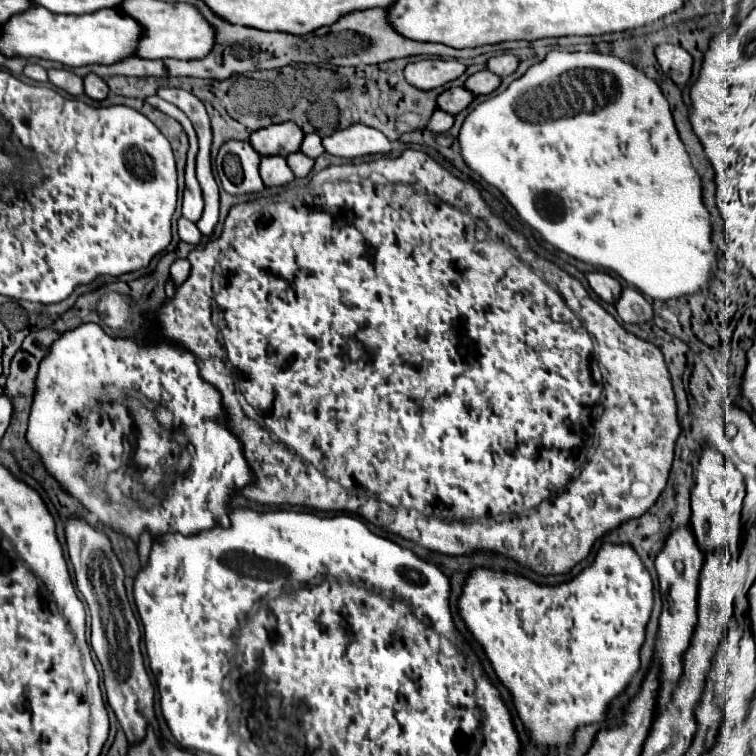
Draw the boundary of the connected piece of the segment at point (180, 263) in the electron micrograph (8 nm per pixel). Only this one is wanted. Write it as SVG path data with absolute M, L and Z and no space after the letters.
M174 260L172 268L170 268L170 274L172 274L176 286L182 284L188 278L188 274L190 274L190 262L188 260Z

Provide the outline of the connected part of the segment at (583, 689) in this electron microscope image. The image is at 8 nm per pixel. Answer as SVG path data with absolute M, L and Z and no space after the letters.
M604 544L594 560L594 564L586 570L582 570L576 578L572 578L570 582L564 582L560 586L538 586L532 580L526 580L524 576L518 574L508 574L508 572L496 572L496 570L486 570L486 568L476 568L464 584L462 596L458 600L458 608L460 614L468 626L468 630L474 634L474 638L484 646L484 652L488 656L488 660L492 662L498 678L502 680L502 684L512 692L514 698L514 706L516 712L520 716L520 720L524 722L524 726L528 728L528 732L532 734L532 738L540 744L568 744L572 740L572 734L578 726L584 724L592 724L592 722L602 722L604 714L608 710L608 704L626 690L626 686L630 684L632 676L636 674L636 670L640 668L640 646L644 642L644 628L648 624L650 612L652 612L652 580L648 570L644 568L644 564L640 562L638 554L634 552L634 548L626 546L626 544Z

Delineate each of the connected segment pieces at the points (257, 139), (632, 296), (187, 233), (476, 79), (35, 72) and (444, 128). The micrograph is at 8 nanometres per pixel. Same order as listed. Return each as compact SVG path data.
M282 122L252 132L250 142L260 156L270 156L270 154L288 156L300 150L302 138L304 132L294 122Z
M624 288L616 302L618 316L624 322L646 322L652 318L650 302L634 288Z
M184 216L178 218L178 236L180 236L184 242L188 242L188 244L196 244L196 232L200 232L200 230L196 228L194 222L186 220Z
M484 70L484 72L476 72L474 76L470 76L466 80L466 88L474 94L490 94L500 86L500 82L502 82L502 78L498 74Z
M28 64L28 66L24 68L24 74L26 74L28 78L36 80L36 82L46 82L46 80L48 80L46 70L44 70L42 66L38 66L38 64Z
M436 110L436 112L432 114L432 120L430 120L428 128L430 128L432 132L448 132L448 130L452 128L452 124L454 124L454 116L452 116L452 114L448 114L448 112L444 112L444 110Z

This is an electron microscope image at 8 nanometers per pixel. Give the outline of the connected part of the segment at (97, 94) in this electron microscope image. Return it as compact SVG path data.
M86 74L84 76L84 92L92 100L104 100L108 96L108 84L96 74Z

